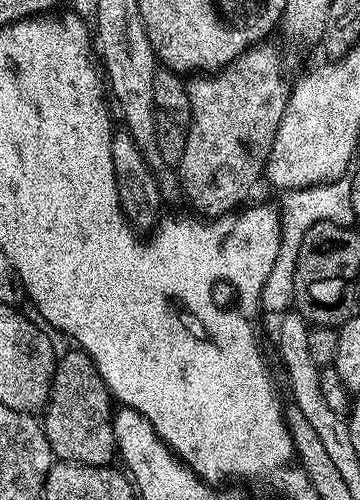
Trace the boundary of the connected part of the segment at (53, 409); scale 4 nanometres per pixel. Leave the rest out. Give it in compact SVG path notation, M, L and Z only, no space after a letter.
M68 349L57 358L52 388L42 412L42 426L57 460L107 467L113 462L116 438L112 432L114 400L85 351Z

